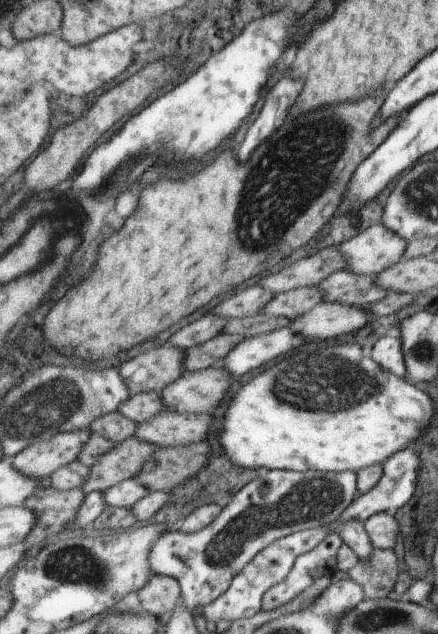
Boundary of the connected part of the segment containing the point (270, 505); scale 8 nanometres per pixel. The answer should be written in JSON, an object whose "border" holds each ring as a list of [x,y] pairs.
{"border":[[[270,470],[265,477],[258,476],[242,486],[234,497],[223,506],[218,517],[204,529],[191,534],[180,530],[168,531],[159,537],[149,553],[154,574],[170,576],[179,581],[181,587],[180,604],[192,613],[218,599],[229,587],[231,581],[248,565],[256,554],[284,536],[307,530],[329,526],[352,503],[357,493],[357,474],[351,471],[319,472],[308,470]]]}

